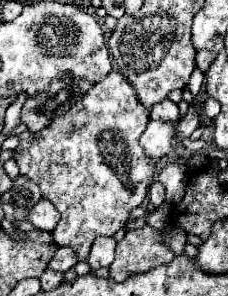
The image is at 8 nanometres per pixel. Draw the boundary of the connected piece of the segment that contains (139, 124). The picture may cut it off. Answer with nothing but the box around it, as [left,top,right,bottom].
[16,70,156,260]

